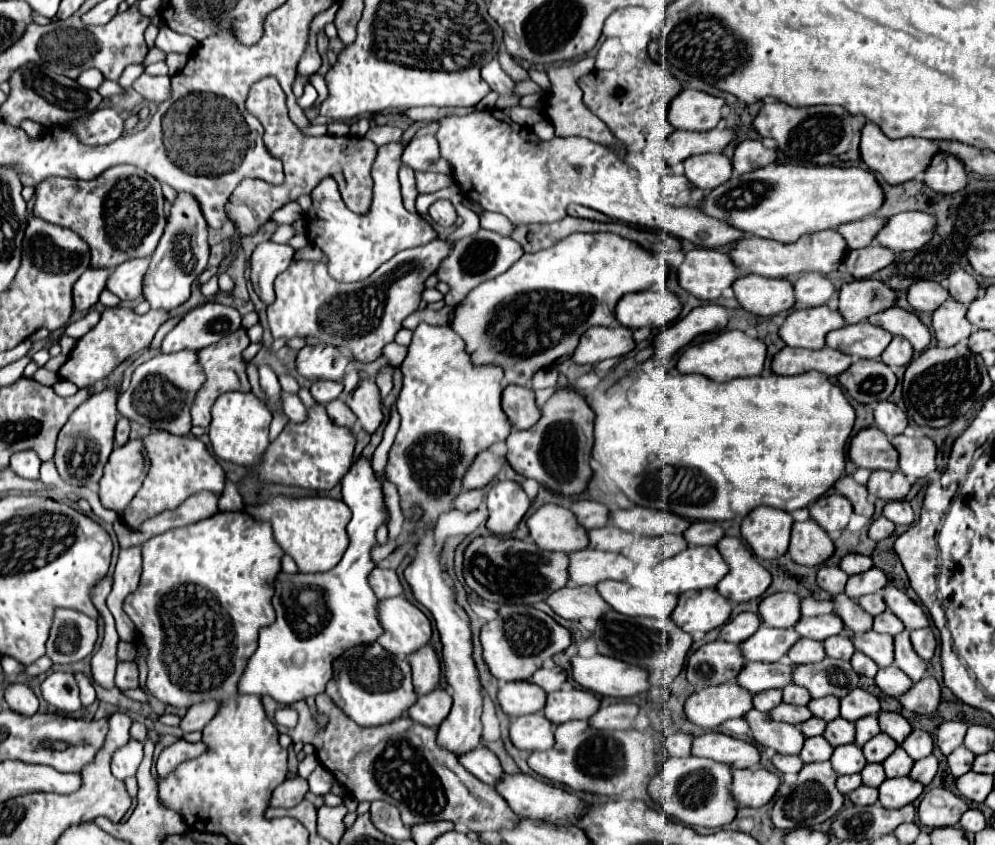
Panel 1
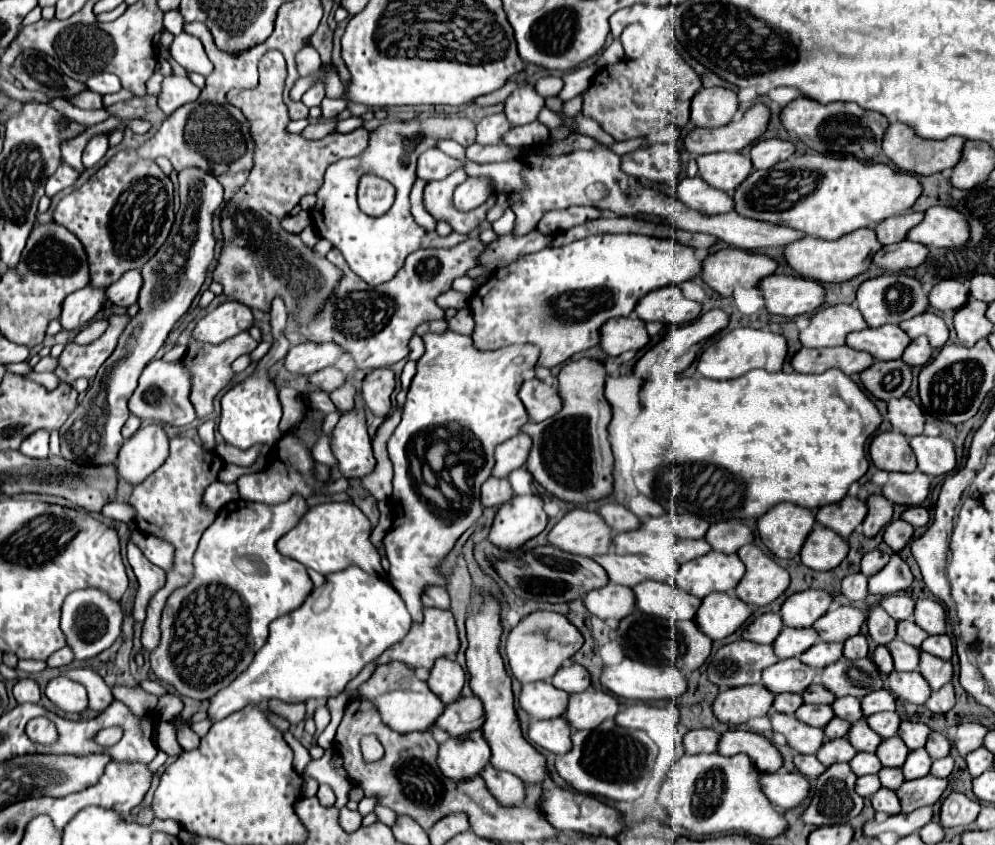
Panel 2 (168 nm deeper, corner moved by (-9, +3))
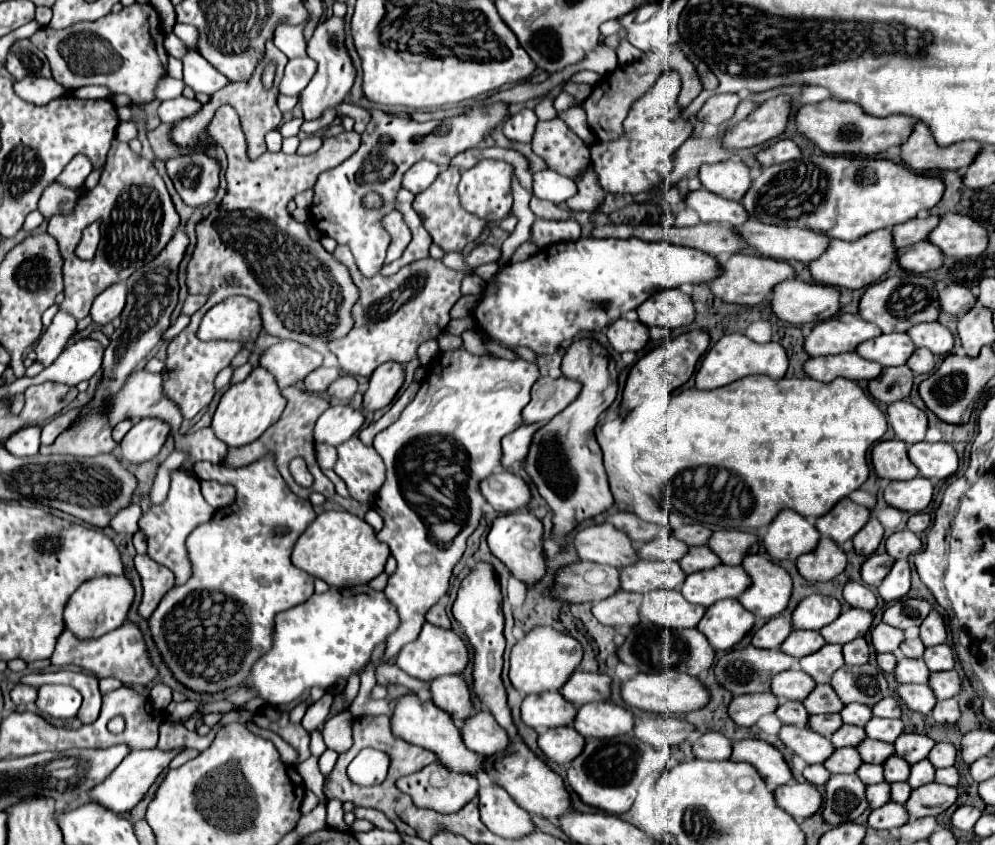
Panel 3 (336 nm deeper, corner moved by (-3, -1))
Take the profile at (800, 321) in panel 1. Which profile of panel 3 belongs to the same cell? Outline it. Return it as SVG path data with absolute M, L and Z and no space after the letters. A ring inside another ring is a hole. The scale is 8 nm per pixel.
M839 314L831 320L819 322L809 338L805 340L805 350L809 356L829 356L841 352L853 352L865 340L879 336L877 326L865 322L861 316Z

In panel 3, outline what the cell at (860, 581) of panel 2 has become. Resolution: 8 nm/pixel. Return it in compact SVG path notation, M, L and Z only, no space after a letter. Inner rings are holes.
M849 582L843 590L843 598L853 608L873 610L877 606L877 594L873 590L869 590L867 586L863 586L861 582Z

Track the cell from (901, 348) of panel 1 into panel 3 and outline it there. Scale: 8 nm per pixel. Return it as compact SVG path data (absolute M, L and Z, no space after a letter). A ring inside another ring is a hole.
M917 348L917 350L913 352L913 356L909 358L909 362L907 362L907 366L909 366L915 374L929 374L929 372L935 368L935 364L937 364L935 356L933 356L929 350L925 350L925 348Z

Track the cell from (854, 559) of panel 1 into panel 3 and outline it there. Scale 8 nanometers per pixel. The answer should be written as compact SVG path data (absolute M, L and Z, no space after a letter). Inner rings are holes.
M873 554L865 560L863 568L861 568L861 576L863 582L869 586L879 586L883 582L883 578L891 572L895 564L895 558L891 558L889 554Z

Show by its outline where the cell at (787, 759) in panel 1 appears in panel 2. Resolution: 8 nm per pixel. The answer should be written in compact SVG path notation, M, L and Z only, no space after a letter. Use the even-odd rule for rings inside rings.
M795 754L793 762L795 762L795 768L797 768L803 776L807 776L807 778L817 778L819 774L825 772L825 766L823 766L815 756Z

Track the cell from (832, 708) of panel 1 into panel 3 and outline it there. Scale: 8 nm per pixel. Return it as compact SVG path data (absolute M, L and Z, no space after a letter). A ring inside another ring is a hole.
M847 704L841 710L843 722L845 724L855 724L855 726L865 726L865 722L869 722L869 718L873 718L871 706L857 706L857 704Z

